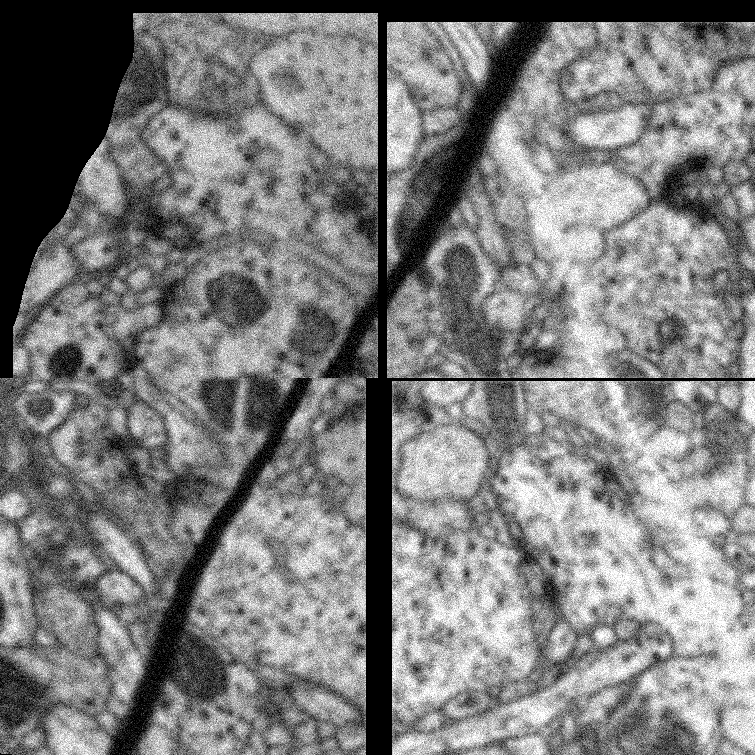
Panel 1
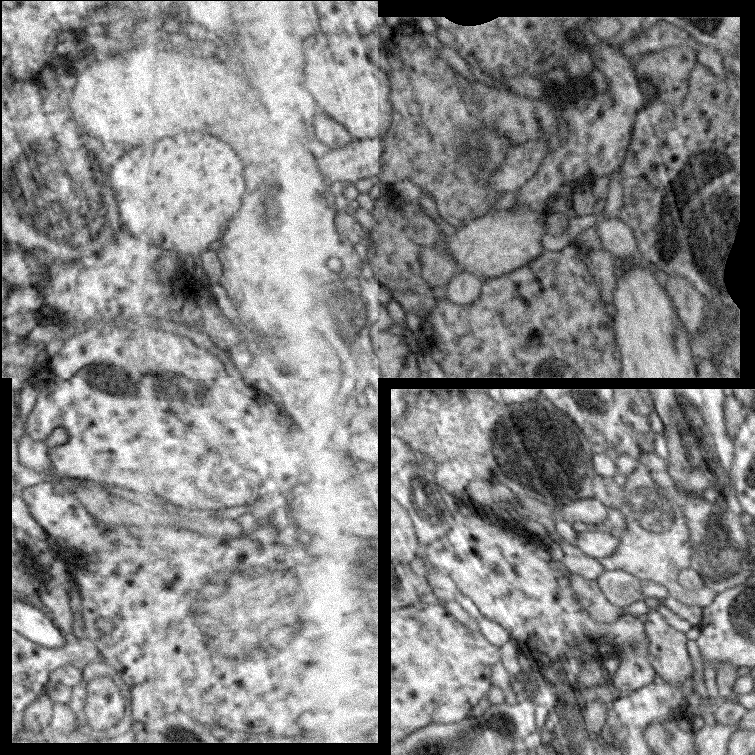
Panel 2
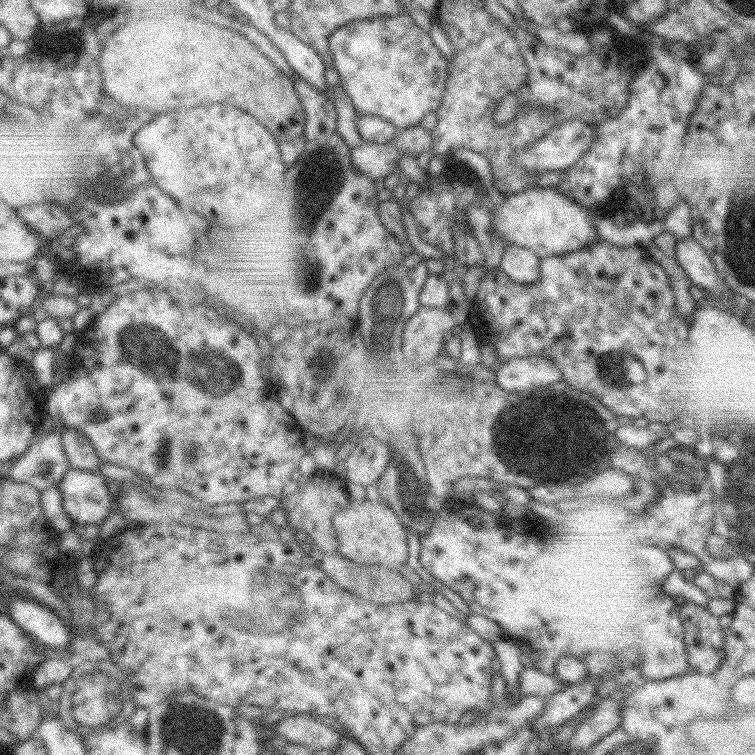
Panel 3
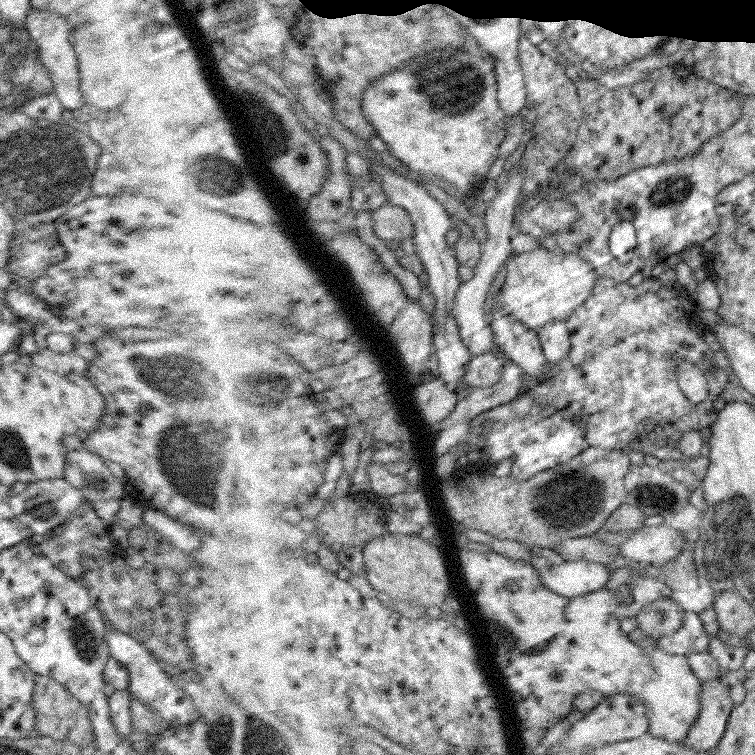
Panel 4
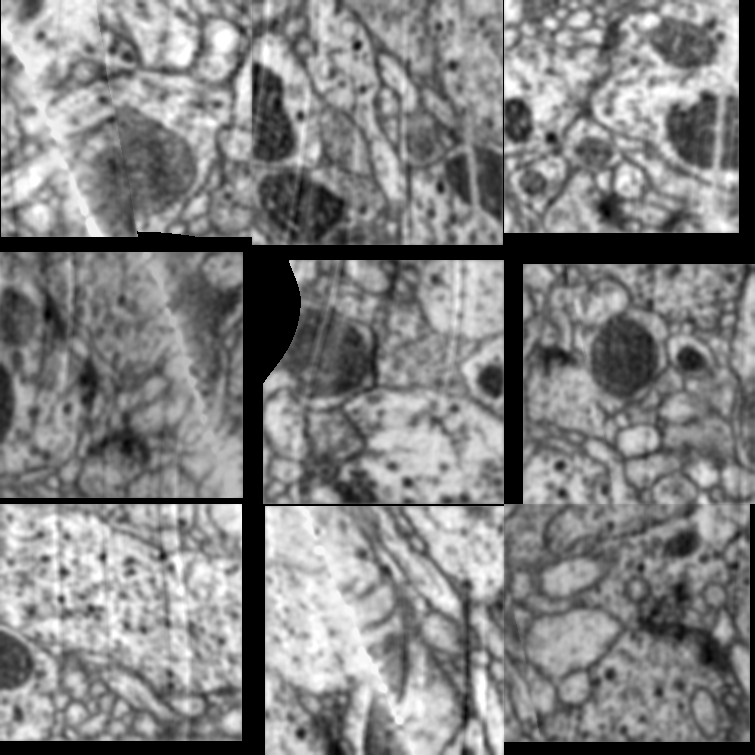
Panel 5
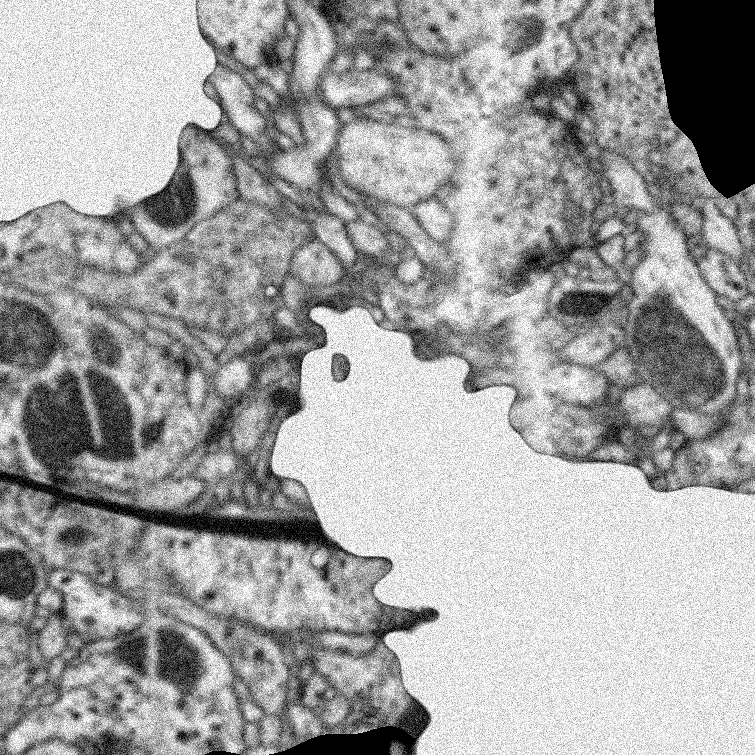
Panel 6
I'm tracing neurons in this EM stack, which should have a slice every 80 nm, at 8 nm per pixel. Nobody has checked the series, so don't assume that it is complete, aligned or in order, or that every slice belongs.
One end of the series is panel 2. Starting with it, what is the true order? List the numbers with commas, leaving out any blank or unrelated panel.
2, 3, 1, 5, 4, 6

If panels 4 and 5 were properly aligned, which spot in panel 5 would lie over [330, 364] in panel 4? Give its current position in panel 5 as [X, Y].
[53, 281]

